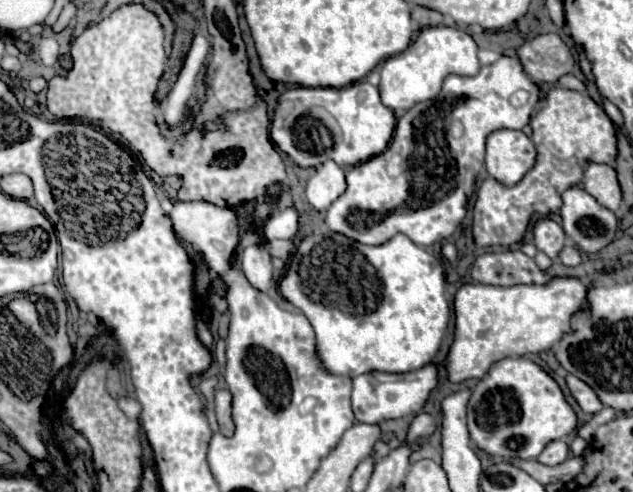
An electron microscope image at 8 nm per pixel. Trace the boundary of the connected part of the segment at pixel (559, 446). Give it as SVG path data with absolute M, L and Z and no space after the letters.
M557 439L557 441L551 441L551 443L543 449L543 453L537 457L537 461L543 463L543 465L559 465L559 463L563 463L567 457L569 457L569 447L567 447L567 443L561 441L561 439Z

